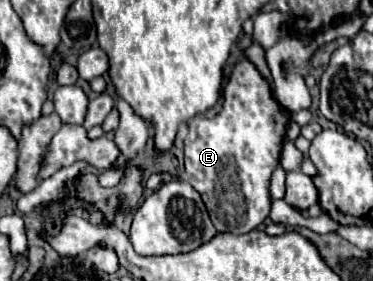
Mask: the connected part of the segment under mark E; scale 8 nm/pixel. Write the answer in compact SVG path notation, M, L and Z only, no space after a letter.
M247 60L237 62L223 88L223 108L215 118L193 118L185 138L187 182L201 194L219 234L247 234L269 216L269 178L279 166L285 136L285 110L273 100L269 84Z

